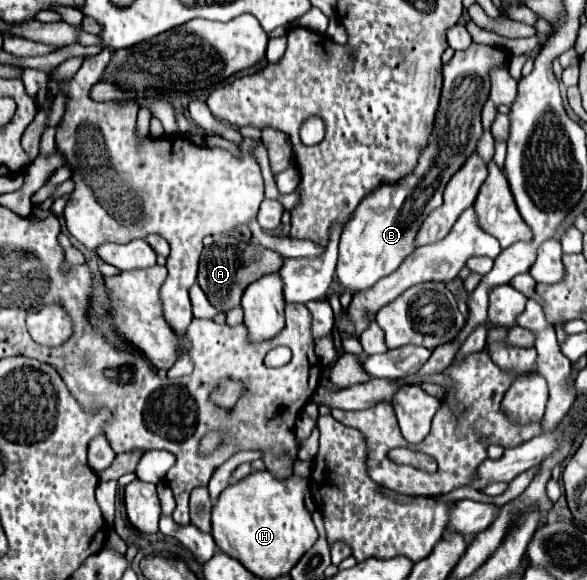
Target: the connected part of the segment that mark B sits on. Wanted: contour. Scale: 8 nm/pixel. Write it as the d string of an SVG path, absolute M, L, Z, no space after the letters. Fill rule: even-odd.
M473 43L465 51L457 51L453 59L443 65L443 87L439 99L439 111L427 145L421 149L415 171L403 181L393 185L379 185L371 191L359 207L347 219L341 241L337 277L345 289L363 291L371 289L381 277L393 273L407 255L415 251L415 233L423 219L443 203L443 189L469 155L475 153L477 141L483 133L481 111L491 89L491 67L507 67L509 53L503 47Z

